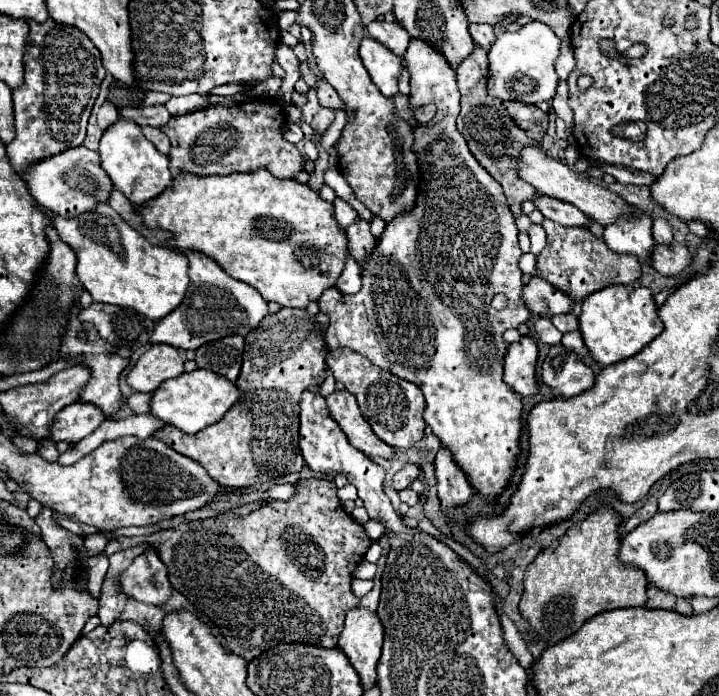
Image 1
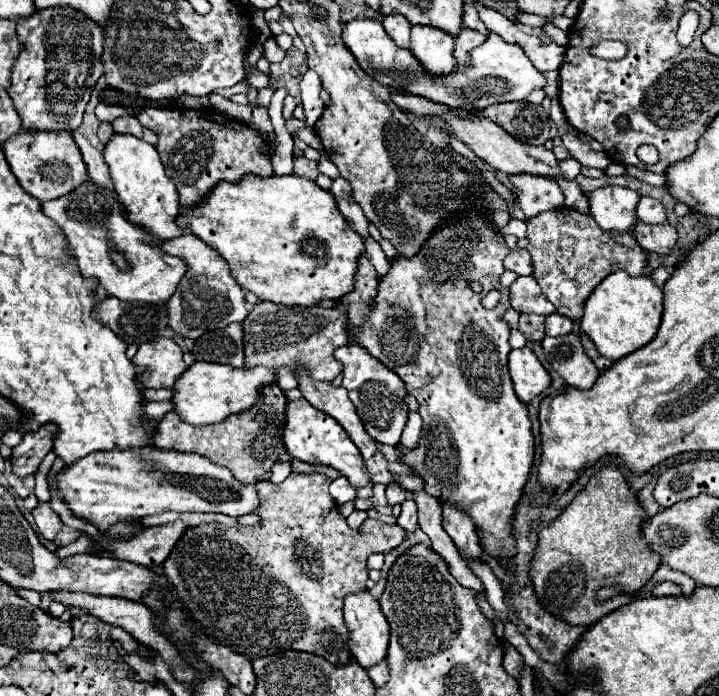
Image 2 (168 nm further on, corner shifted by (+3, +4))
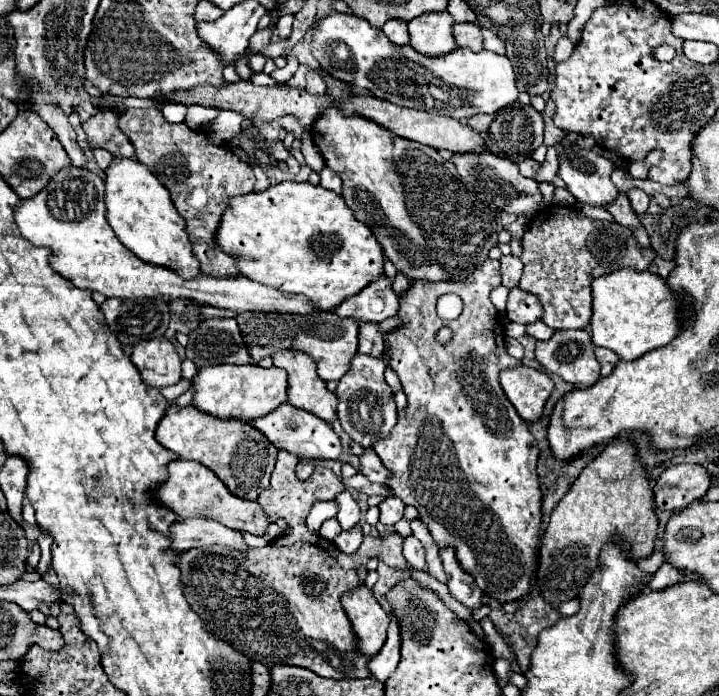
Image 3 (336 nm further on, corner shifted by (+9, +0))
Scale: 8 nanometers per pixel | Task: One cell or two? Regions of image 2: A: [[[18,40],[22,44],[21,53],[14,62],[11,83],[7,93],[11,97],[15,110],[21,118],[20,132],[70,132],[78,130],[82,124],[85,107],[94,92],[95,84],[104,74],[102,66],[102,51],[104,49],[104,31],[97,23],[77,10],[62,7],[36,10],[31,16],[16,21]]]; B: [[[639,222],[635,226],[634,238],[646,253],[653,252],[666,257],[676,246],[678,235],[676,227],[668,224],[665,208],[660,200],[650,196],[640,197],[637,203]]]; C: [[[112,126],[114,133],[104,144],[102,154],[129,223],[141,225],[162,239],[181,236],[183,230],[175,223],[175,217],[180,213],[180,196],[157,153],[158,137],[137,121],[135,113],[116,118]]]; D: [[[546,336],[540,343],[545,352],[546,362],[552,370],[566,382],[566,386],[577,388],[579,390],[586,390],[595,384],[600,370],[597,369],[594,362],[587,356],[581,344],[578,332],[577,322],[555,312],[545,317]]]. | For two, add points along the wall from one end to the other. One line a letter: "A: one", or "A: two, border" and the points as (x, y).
A: one
B: two, border (639, 221), (650, 225), (667, 223)
C: two, border (114, 133), (130, 133), (155, 146)
D: two, border (575, 331), (565, 335), (546, 335)

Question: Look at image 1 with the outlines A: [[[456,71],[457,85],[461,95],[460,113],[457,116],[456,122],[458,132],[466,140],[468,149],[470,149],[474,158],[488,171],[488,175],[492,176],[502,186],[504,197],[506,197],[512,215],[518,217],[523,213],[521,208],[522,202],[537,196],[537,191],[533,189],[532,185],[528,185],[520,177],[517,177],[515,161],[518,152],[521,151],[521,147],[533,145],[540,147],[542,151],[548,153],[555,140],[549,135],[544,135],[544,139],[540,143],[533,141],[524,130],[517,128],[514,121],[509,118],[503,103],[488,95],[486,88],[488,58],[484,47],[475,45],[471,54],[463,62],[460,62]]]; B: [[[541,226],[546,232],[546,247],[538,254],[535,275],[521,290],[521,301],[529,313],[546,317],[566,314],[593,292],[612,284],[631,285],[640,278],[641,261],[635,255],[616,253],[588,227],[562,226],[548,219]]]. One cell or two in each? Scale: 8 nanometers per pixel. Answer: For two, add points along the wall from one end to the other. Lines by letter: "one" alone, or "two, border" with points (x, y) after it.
A: one
B: two, border (535, 275), (538, 275), (563, 292), (571, 300), (571, 304), (574, 307)

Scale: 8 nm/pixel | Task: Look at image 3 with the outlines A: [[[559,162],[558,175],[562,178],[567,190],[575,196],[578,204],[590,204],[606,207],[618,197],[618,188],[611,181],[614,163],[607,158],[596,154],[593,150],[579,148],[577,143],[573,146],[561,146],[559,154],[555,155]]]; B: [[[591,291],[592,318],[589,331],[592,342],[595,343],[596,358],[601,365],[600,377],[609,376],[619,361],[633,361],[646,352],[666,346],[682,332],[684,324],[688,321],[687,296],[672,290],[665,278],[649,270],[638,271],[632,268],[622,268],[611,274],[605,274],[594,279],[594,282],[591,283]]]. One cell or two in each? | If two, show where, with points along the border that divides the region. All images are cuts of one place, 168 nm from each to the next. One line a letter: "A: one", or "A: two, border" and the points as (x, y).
A: one
B: two, border (596, 347), (602, 346), (611, 349), (620, 360)

